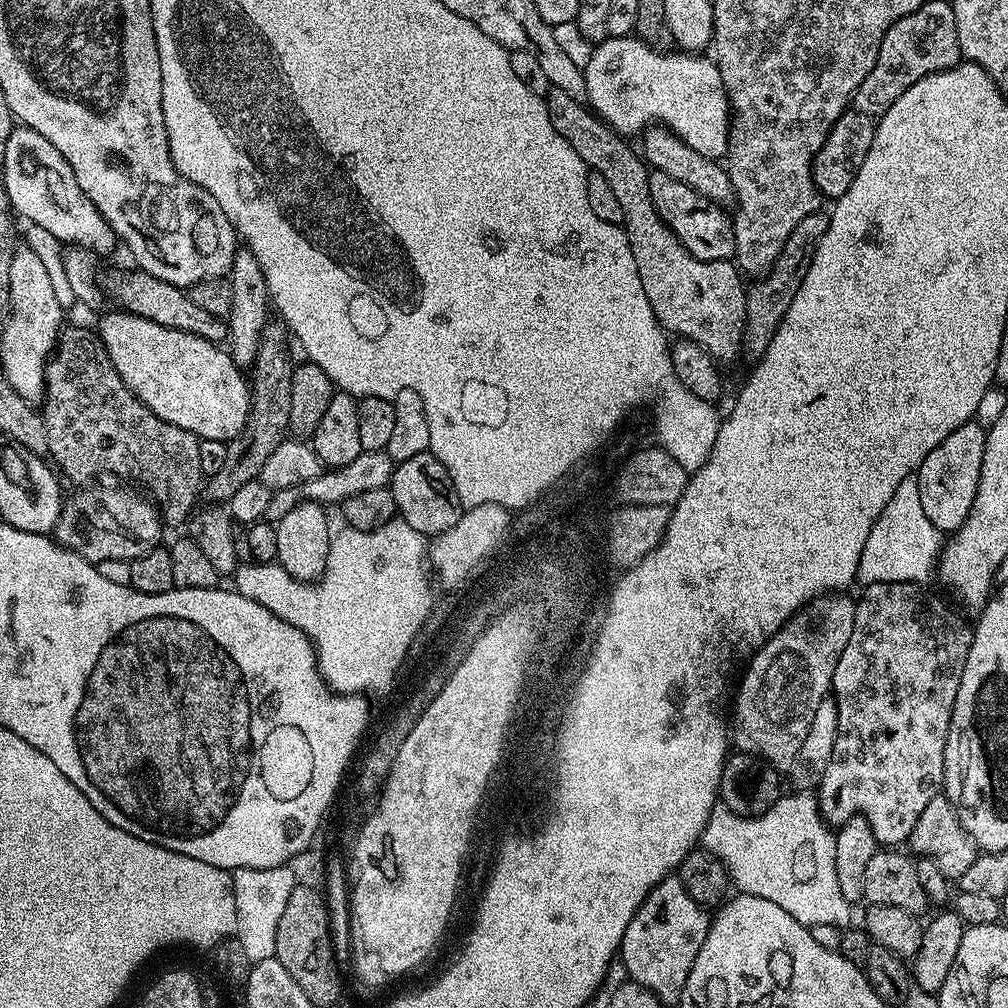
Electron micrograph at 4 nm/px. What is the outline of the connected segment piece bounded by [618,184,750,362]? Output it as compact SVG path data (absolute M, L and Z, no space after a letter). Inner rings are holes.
M648 184L638 189L623 189L618 203L622 206L622 227L638 266L638 278L642 278L642 290L646 290L646 298L650 298L650 306L660 327L673 337L693 340L716 362L734 359L740 352L740 343L744 340L744 323L750 313L748 292L740 281L741 269L732 260L699 260L688 253L682 242L660 219Z

